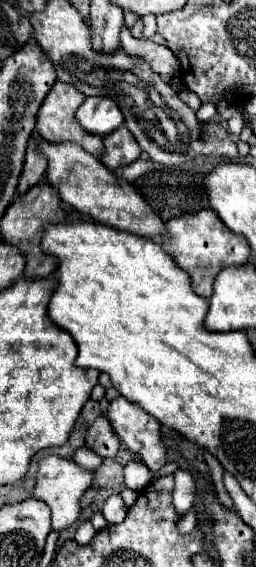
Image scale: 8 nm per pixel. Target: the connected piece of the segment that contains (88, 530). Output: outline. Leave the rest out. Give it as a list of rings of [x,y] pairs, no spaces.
[[[84,522],[78,530],[76,530],[76,536],[74,536],[74,540],[78,542],[78,544],[88,544],[90,540],[92,540],[92,536],[96,534],[96,530],[92,528],[92,524],[90,522]]]

